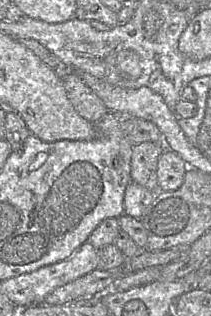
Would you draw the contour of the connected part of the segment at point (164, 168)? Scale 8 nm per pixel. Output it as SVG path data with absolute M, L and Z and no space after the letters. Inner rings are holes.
M165 149L158 159L158 190L174 191L179 189L188 169L186 162L174 151Z

